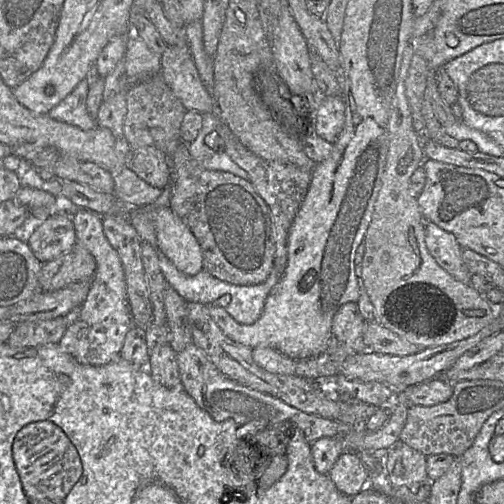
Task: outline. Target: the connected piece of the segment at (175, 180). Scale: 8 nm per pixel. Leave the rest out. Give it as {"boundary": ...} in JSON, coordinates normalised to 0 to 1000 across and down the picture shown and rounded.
{"boundary":[[[371,288],[367,312],[339,310],[335,315],[337,411],[393,476],[403,536],[464,565],[526,560],[542,534],[546,508],[544,452],[532,407],[496,357],[403,333],[375,304],[385,300],[381,288]]]}

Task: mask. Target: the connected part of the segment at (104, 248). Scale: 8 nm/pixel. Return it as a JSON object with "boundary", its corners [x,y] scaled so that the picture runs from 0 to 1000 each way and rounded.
{"boundary":[[[155,413],[147,417],[145,442],[151,484],[183,504],[190,536],[173,589],[159,605],[157,629],[135,649],[117,677],[117,687],[161,722],[202,726],[236,710],[246,673],[262,649],[246,538],[234,502],[206,464],[200,429],[179,417]]]}

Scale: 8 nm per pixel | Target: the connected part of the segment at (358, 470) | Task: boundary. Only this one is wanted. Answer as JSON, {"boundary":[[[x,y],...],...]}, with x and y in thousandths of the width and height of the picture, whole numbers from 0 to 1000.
{"boundary":[[[683,895],[651,938],[667,968],[690,986],[718,976],[732,958],[732,937],[712,903]]]}

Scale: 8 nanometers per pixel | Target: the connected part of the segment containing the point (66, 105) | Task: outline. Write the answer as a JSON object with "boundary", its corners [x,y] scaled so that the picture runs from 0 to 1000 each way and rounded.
{"boundary":[[[173,155],[163,157],[119,204],[97,220],[95,228],[165,258],[190,252],[190,236],[179,230],[171,214],[177,173]]]}

